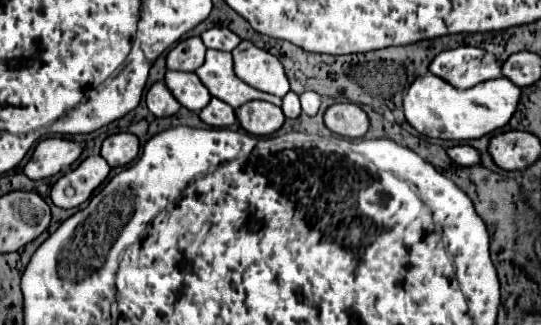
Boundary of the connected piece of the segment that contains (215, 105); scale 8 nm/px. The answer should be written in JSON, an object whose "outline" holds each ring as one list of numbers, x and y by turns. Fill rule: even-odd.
{"outline":[[211,98,211,102,199,112,199,118,213,128,229,128,235,124,233,108,217,98]]}

